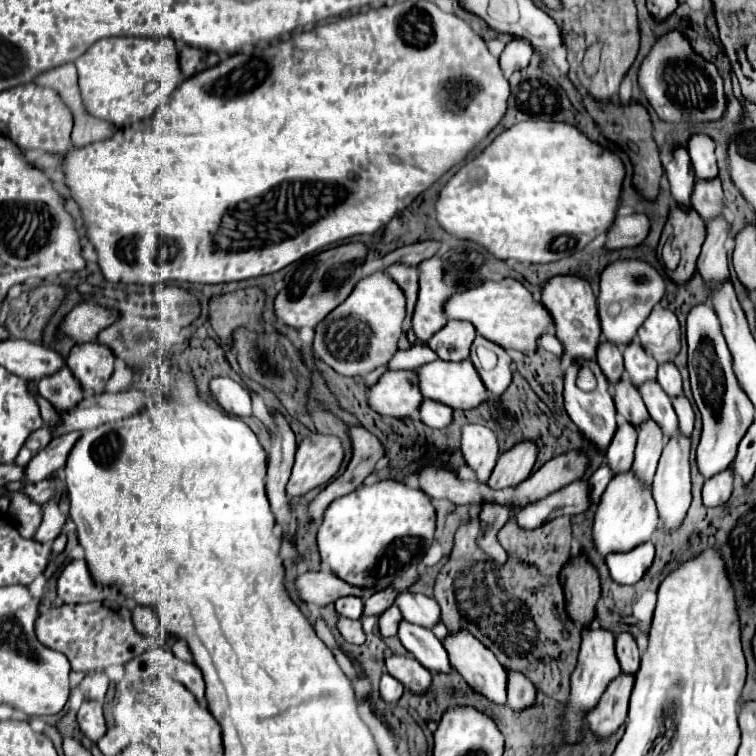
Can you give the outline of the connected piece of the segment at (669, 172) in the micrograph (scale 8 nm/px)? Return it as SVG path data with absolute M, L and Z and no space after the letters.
M676 146L672 156L674 156L672 162L666 166L666 176L670 180L672 196L680 206L690 208L690 192L694 188L694 170L692 170L686 146Z

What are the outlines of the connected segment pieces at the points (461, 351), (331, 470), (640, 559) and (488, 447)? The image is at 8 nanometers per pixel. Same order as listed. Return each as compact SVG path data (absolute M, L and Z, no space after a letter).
M450 320L442 330L438 330L430 340L428 346L442 358L442 360L466 360L470 352L470 344L476 336L476 330L470 322Z
M308 434L296 450L296 462L288 482L288 498L302 496L328 484L344 460L342 440L330 434Z
M648 540L632 548L630 552L612 552L606 556L606 564L610 568L610 576L618 584L634 584L644 572L652 566L654 560L654 544Z
M478 424L464 426L462 452L464 452L466 464L476 472L478 480L488 482L498 458L496 434L486 426L478 426Z

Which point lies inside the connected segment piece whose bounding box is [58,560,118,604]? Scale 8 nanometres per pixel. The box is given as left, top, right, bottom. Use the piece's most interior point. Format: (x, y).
(75, 585)

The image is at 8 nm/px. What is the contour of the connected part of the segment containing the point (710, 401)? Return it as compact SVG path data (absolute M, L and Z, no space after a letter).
M702 302L690 310L686 320L686 340L692 392L702 414L702 438L696 450L696 462L702 476L708 478L726 470L734 462L738 442L754 422L754 406L738 384L732 368L732 354L722 336L720 320L710 304Z

